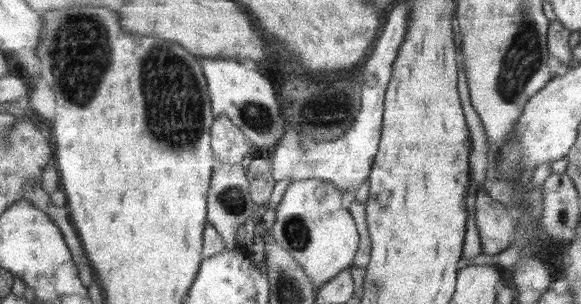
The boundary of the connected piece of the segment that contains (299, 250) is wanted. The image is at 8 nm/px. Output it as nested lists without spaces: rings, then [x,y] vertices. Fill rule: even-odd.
[[[320,178],[291,182],[277,205],[271,230],[319,288],[353,266],[360,247],[360,232],[352,212],[344,207],[344,193],[333,181]]]

